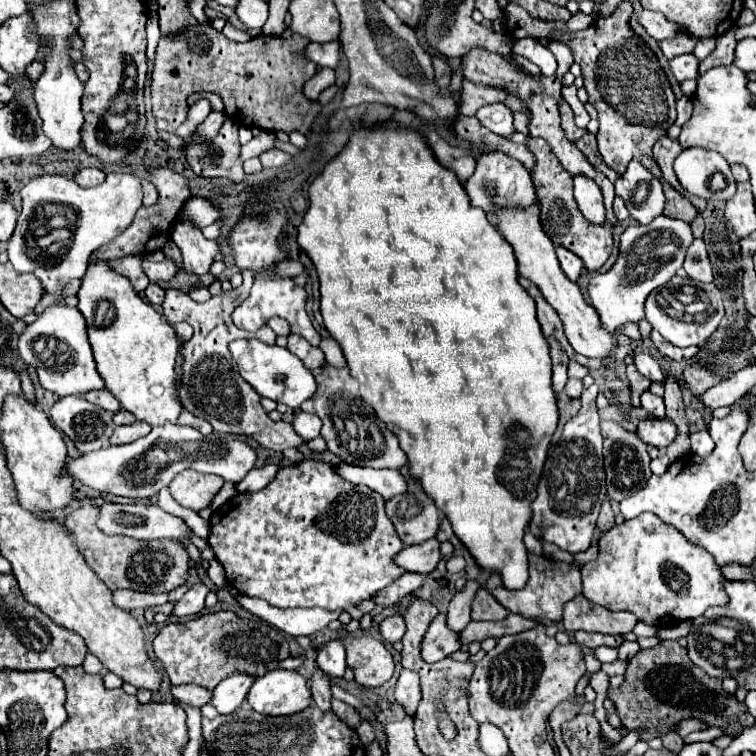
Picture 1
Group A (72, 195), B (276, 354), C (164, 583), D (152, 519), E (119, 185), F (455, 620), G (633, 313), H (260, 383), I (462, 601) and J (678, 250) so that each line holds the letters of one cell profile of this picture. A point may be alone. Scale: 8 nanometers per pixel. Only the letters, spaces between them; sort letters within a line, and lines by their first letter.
A E
B H
C
D
F I
G J

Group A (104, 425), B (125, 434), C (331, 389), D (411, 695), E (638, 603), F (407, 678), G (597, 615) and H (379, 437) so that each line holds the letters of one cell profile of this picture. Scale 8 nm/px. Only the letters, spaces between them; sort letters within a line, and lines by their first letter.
A
B
C H
D F
E
G

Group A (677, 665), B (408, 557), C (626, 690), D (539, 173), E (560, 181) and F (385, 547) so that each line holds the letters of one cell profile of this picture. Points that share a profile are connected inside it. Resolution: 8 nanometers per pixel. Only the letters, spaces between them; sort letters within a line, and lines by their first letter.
A C
B
D E
F

